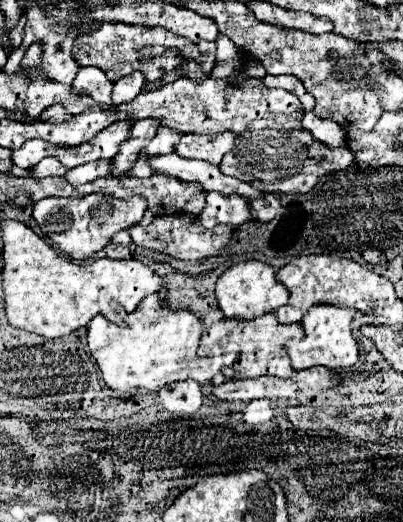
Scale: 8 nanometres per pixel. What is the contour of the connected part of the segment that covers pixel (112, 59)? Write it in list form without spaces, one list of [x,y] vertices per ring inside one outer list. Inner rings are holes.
[[[113,22],[113,24],[101,24],[99,30],[95,30],[93,34],[87,36],[79,36],[73,44],[73,58],[77,60],[79,66],[97,66],[101,68],[109,80],[119,80],[121,76],[129,74],[129,70],[139,70],[145,74],[147,82],[155,82],[163,72],[175,68],[177,64],[183,64],[185,60],[199,58],[199,50],[197,46],[181,36],[175,36],[171,32],[167,32],[165,28],[145,28],[145,26],[129,26],[129,24],[121,24],[121,22]],[[147,44],[163,44],[163,46],[175,46],[181,50],[183,60],[177,58],[177,54],[173,50],[167,50],[161,56],[153,56],[153,58],[137,58],[137,48],[139,46],[147,46]]]

